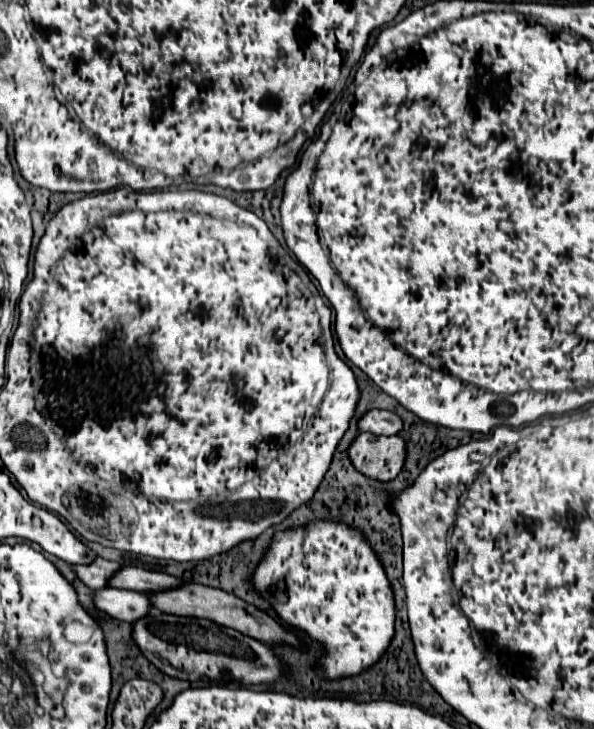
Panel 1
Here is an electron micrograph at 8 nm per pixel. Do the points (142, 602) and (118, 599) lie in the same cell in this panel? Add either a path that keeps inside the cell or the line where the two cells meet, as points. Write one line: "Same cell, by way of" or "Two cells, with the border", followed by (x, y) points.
Same cell, by way of (130, 600)

